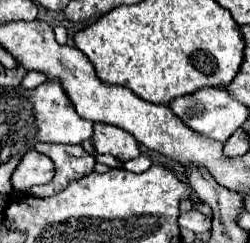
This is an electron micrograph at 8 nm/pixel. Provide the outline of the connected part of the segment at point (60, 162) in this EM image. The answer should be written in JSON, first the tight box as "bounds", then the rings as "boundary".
{"bounds":[27,143,95,197],"boundary":[[[39,143],[33,147],[35,151],[47,155],[55,163],[55,177],[47,185],[33,187],[27,193],[35,197],[51,197],[61,193],[71,181],[87,177],[95,171],[95,157],[87,153],[81,145],[51,145],[51,143]]]}

